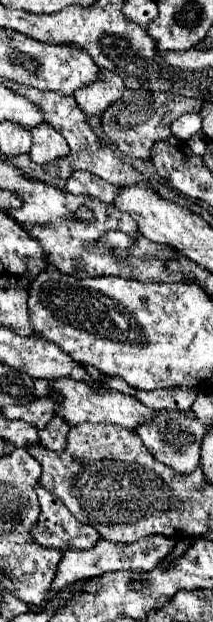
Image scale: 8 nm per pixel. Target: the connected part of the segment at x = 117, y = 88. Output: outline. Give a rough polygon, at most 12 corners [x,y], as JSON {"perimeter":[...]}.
{"perimeter":[[102,71],[74,97],[86,115],[100,115],[124,93],[122,79]]}

